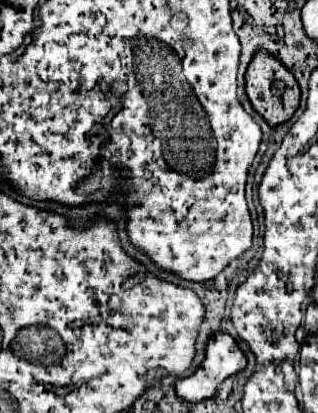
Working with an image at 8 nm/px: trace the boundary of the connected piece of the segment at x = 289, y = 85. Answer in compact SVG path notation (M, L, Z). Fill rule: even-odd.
M261 52L255 54L255 58L251 60L249 68L247 68L247 96L253 104L253 108L265 118L265 122L275 128L279 124L285 124L295 110L299 108L299 86L297 80L293 78L293 74L281 64L277 62L273 56Z

